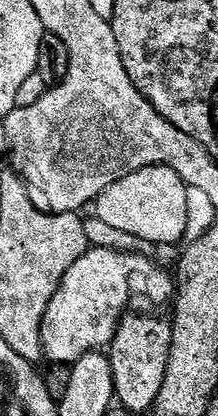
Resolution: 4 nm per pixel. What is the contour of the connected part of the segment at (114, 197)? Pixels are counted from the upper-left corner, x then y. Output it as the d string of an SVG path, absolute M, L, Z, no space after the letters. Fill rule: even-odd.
M148 166L123 180L115 180L95 203L95 215L109 227L131 233L140 240L156 243L158 247L181 242L187 232L187 190L185 181L171 168Z

